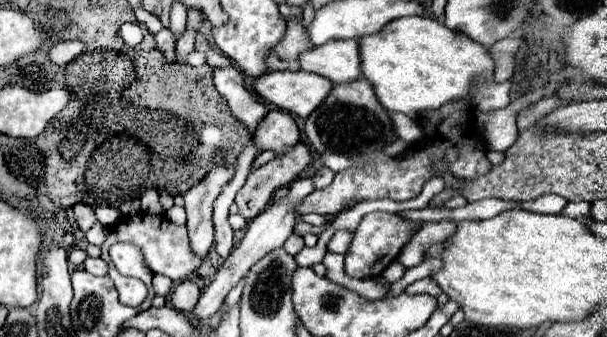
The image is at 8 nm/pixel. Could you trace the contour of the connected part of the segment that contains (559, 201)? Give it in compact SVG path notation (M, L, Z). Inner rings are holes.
M542 196L532 202L524 202L524 210L536 212L536 214L560 214L566 206L566 198L562 196Z

